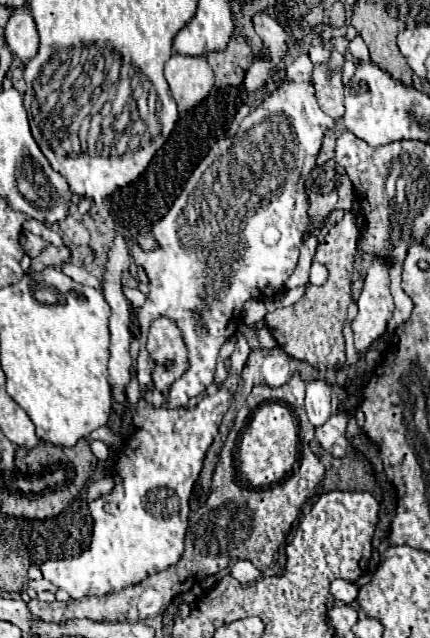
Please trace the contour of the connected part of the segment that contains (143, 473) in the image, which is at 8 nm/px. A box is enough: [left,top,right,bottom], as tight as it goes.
[39,387,231,599]

